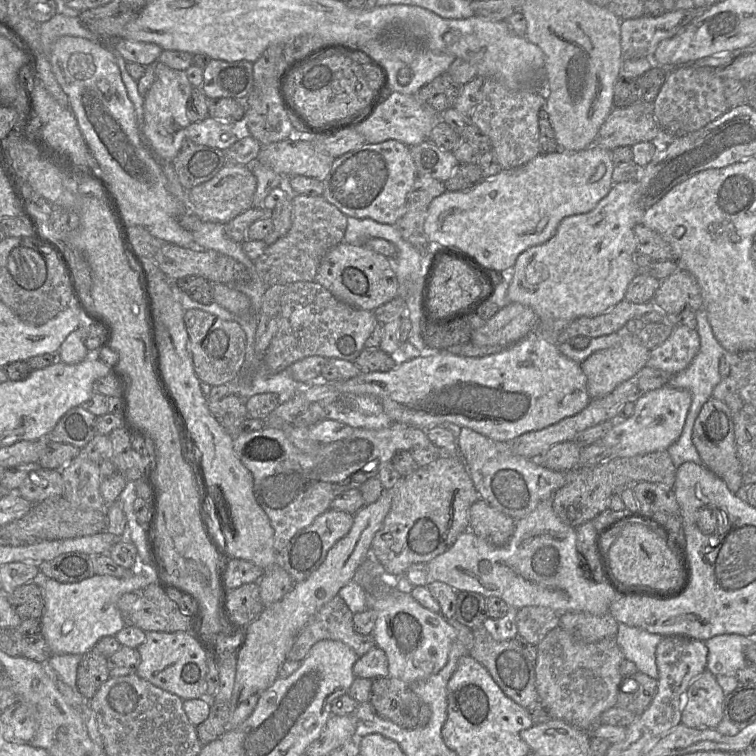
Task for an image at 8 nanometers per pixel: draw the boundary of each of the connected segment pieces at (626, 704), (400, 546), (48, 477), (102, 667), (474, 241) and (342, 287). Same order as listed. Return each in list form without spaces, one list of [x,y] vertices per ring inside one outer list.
[[[637,672],[623,676],[619,683],[616,706],[641,715],[651,704],[658,689],[658,680]]]
[[[443,454],[431,464],[419,467],[406,478],[402,478],[392,491],[390,510],[382,526],[375,533],[370,555],[383,567],[389,578],[398,578],[417,563],[430,560],[450,549],[464,531],[469,530],[469,509],[479,499],[469,471],[460,455]]]
[[[37,469],[29,472],[18,493],[32,504],[40,503],[52,497],[63,496],[63,478],[61,470]]]
[[[95,647],[81,655],[76,673],[76,687],[87,701],[95,695],[101,684],[110,677],[107,658]]]
[[[591,145],[579,151],[559,149],[549,154],[540,153],[525,165],[501,170],[469,190],[446,190],[429,204],[424,231],[431,242],[457,246],[491,270],[508,273],[523,251],[547,242],[565,217],[589,212],[609,193],[614,185],[612,172],[615,167],[611,152]]]
[[[341,242],[323,258],[315,280],[334,297],[353,307],[375,311],[398,296],[398,280],[389,259],[365,246]]]

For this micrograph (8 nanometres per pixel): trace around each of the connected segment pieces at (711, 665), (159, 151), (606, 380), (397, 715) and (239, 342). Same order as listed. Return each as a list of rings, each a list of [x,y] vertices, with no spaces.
[[[738,634],[717,635],[704,641],[708,649],[707,669],[715,676],[736,676],[739,670],[746,667],[744,649],[750,641],[751,638],[746,638]]]
[[[156,61],[154,64],[154,82],[144,100],[144,128],[147,148],[158,159],[168,162],[176,157],[186,139],[186,129],[191,123],[187,117],[187,104],[193,86],[185,71],[171,69]]]
[[[625,332],[619,345],[591,354],[581,363],[591,399],[606,396],[636,375],[647,365],[649,355],[635,335]]]
[[[387,676],[372,680],[370,699],[374,711],[401,728],[418,728],[420,698],[405,682]]]
[[[188,309],[184,313],[184,324],[189,337],[196,376],[210,386],[234,382],[245,362],[246,334],[237,319],[223,320],[199,309]]]

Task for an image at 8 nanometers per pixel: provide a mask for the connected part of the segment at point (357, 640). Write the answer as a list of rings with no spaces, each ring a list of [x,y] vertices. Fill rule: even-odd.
[[[338,595],[324,604],[298,632],[291,649],[287,653],[286,659],[290,661],[302,661],[307,656],[311,647],[321,640],[340,641],[349,646],[358,657],[363,656],[376,646],[372,635],[361,635],[355,631],[353,613]]]

